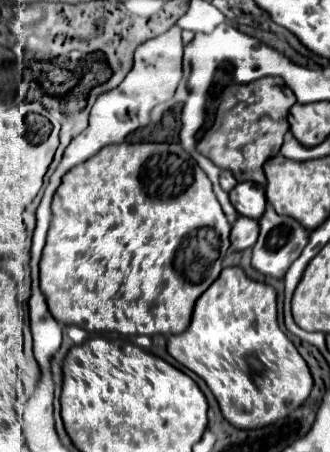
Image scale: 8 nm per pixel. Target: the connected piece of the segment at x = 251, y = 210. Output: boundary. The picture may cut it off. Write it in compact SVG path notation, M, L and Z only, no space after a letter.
M242 182L230 192L230 202L238 210L238 214L258 220L266 208L264 188L252 182Z

